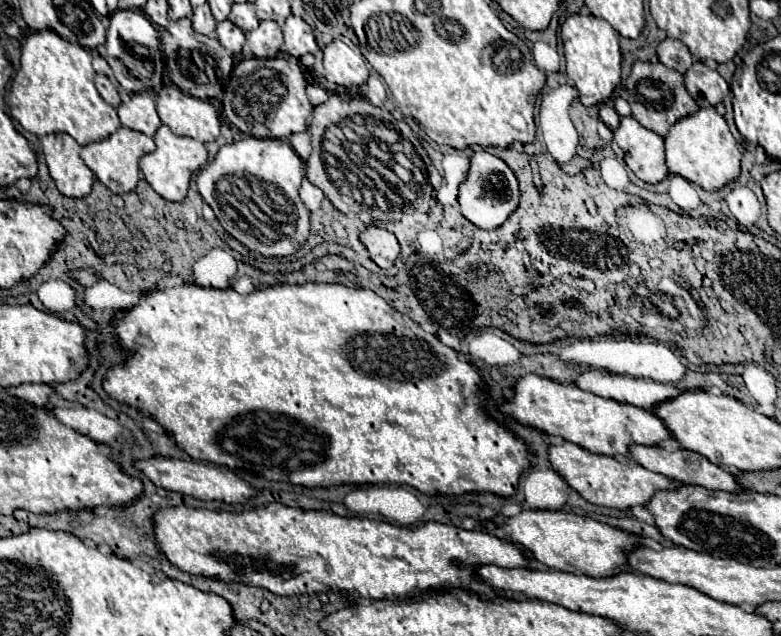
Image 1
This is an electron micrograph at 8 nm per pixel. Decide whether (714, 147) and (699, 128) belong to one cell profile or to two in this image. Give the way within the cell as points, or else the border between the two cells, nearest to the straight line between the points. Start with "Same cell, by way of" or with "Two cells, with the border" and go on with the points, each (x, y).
Same cell, by way of (703, 139)

